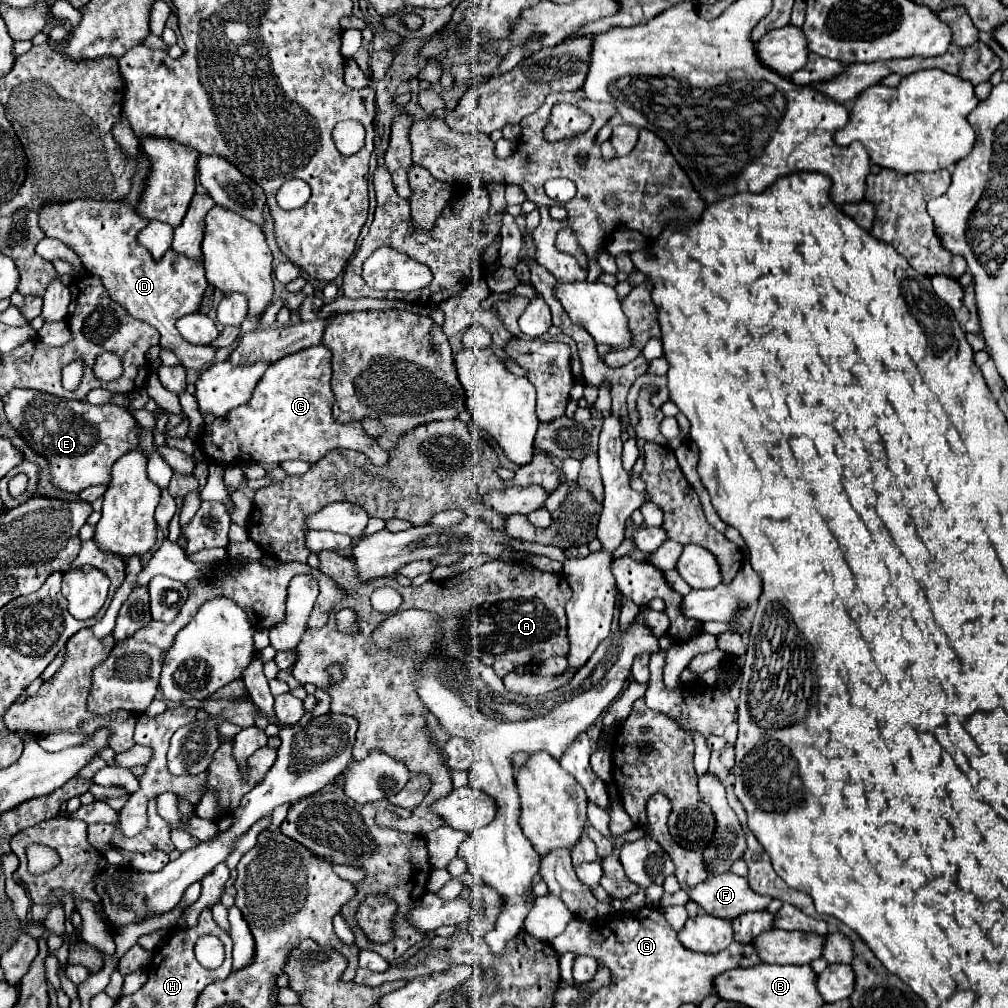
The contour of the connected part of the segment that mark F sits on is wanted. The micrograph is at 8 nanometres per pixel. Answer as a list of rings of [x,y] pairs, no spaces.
[[[732,871],[708,877],[704,883],[688,889],[690,901],[698,903],[708,915],[734,919],[744,911],[764,911],[772,899],[752,893],[748,881]]]

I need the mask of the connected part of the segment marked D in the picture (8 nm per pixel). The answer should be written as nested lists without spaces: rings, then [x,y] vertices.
[[[74,199],[68,203],[46,203],[40,211],[40,229],[46,237],[68,245],[90,275],[98,275],[112,301],[120,303],[134,319],[146,321],[158,329],[162,345],[168,347],[186,369],[204,369],[210,365],[212,347],[186,343],[176,331],[176,321],[198,310],[208,289],[202,259],[190,259],[170,251],[170,259],[152,259],[150,251],[138,243],[138,233],[148,225],[128,201]]]

